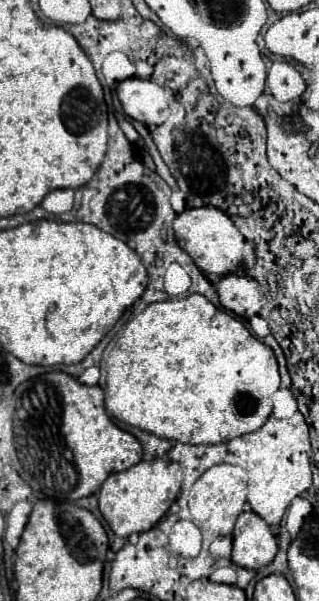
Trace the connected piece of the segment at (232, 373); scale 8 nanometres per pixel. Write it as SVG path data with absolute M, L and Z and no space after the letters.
M187 295L183 299L169 299L161 303L151 303L145 311L131 317L124 324L122 333L115 337L107 358L107 378L105 391L105 405L107 411L117 417L123 423L129 423L133 427L139 427L143 431L155 433L159 437L165 437L169 441L181 441L181 443L195 443L195 445L209 445L209 443L223 443L233 437L239 437L243 433L251 433L259 429L273 407L273 393L279 389L279 373L277 373L277 361L269 345L261 343L255 335L249 333L249 329L223 309L217 309L211 301L207 301L203 295Z

